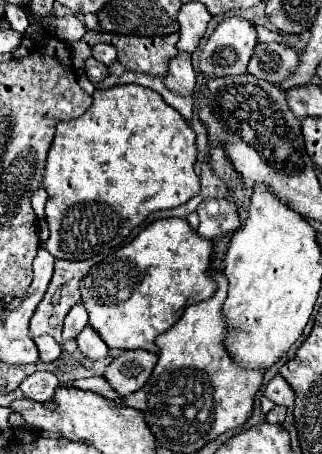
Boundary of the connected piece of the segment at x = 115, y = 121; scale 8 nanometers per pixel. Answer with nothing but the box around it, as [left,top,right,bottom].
[40,86,200,260]

